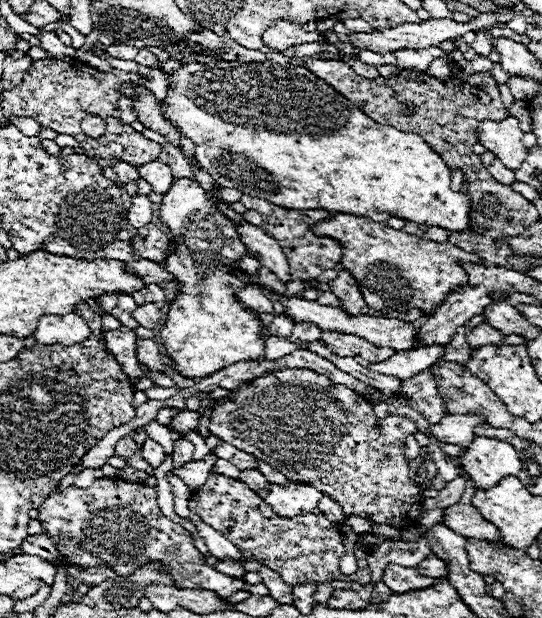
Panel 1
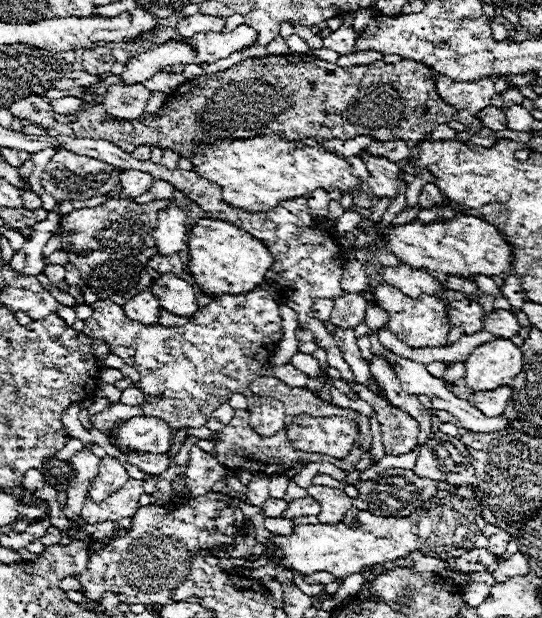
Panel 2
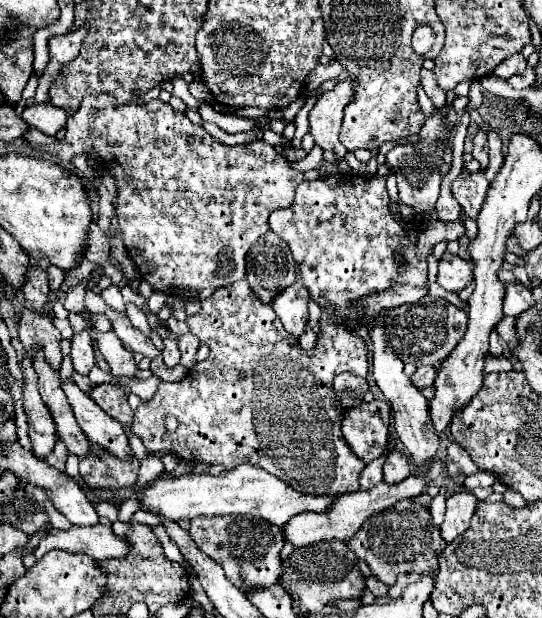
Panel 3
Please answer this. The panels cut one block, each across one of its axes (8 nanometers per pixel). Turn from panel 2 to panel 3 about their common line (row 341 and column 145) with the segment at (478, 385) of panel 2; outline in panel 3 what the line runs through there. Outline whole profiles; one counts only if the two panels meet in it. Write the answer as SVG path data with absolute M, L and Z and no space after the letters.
M240 464L234 470L222 472L218 476L210 474L184 474L180 478L168 478L168 474L162 474L162 478L150 486L140 502L140 508L146 512L162 514L168 520L180 520L180 518L196 518L196 516L224 516L224 514L250 514L264 518L272 524L284 526L292 516L302 512L328 512L338 496L308 496L294 488L290 488L286 482L276 478L274 474L266 472L260 466L254 464Z

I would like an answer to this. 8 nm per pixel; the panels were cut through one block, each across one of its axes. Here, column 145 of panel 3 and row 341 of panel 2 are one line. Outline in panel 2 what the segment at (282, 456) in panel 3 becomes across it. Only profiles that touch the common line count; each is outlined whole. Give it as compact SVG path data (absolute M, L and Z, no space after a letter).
M378 284L378 286L374 286L374 300L378 306L382 306L384 310L390 312L388 328L398 336L398 340L402 340L410 348L426 348L426 346L444 346L446 344L450 324L446 320L446 306L444 306L442 298L424 294L414 300L414 298L404 296L400 290L396 290L392 286Z

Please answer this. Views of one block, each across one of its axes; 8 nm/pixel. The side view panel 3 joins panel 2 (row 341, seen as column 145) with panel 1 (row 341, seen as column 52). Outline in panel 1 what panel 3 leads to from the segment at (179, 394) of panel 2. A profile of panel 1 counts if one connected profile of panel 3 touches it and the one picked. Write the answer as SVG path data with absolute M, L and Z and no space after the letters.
M138 338L138 342L136 342L136 358L142 364L146 364L150 370L160 370L160 372L166 370L166 364L162 362L160 348L158 348L158 344L154 340Z

